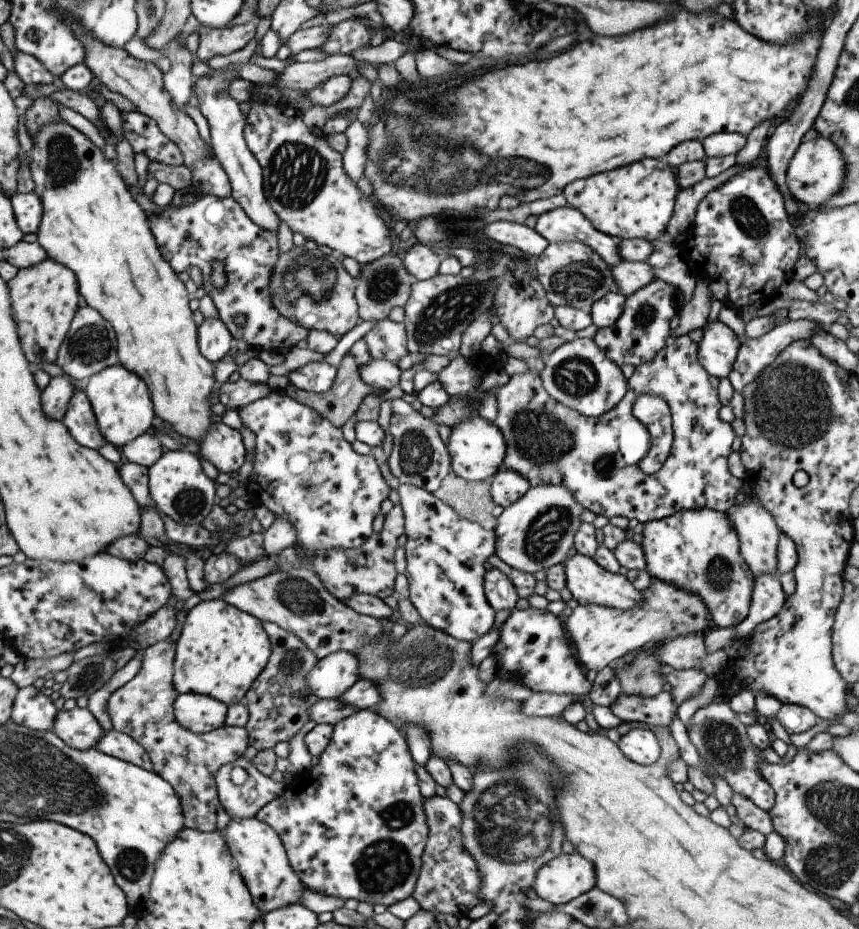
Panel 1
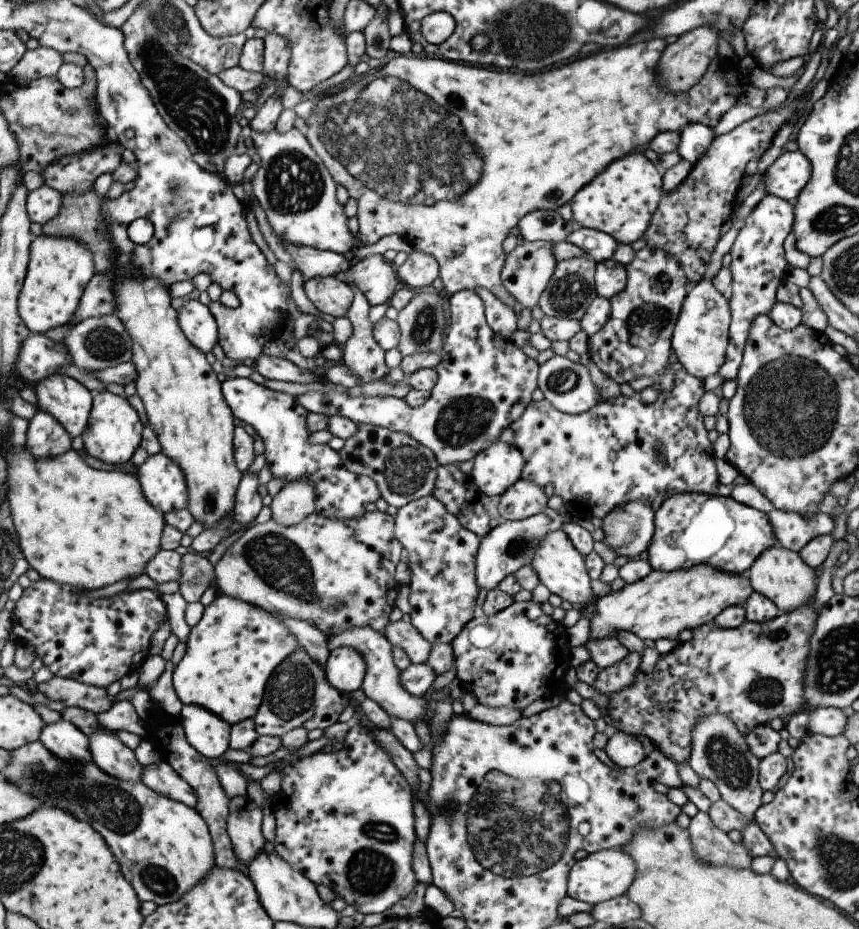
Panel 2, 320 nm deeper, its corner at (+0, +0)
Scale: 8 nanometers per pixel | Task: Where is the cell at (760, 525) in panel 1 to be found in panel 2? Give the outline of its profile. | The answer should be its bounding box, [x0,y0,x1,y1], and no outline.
[745,545,817,613]

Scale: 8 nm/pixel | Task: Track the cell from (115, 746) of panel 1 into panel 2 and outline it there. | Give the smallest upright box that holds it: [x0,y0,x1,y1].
[142,759,196,809]

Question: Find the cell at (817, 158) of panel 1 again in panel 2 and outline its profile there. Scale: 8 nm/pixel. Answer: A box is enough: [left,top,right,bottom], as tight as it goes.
[760,151,811,200]

